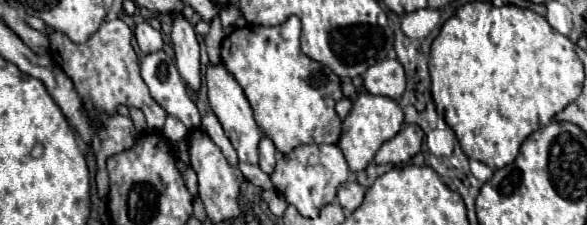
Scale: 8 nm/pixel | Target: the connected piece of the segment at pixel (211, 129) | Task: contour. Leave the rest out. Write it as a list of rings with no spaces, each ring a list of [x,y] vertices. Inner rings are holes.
[[[211,109],[201,117],[201,129],[221,147],[221,151],[223,151],[223,155],[229,159],[229,163],[231,163],[231,165],[237,165],[237,153],[235,153],[231,141],[227,139],[227,135],[223,133],[221,123],[219,123],[219,119],[215,117],[215,113],[213,113]]]

